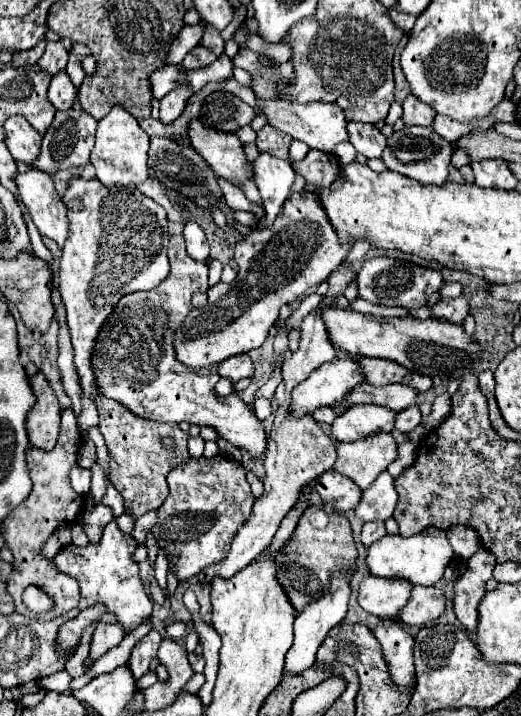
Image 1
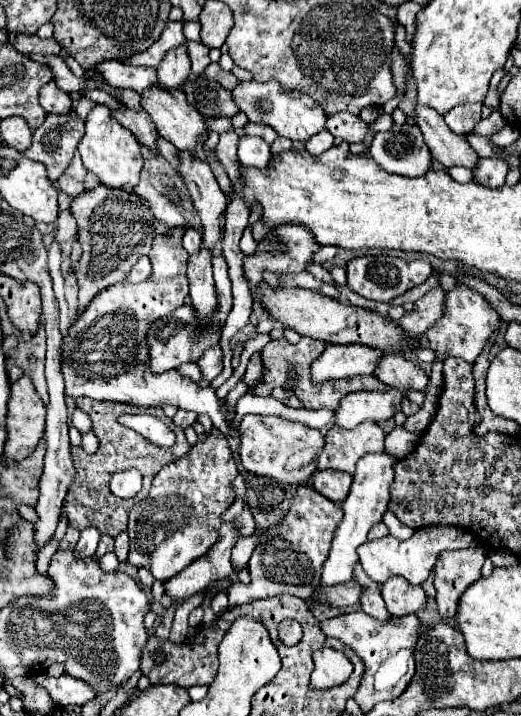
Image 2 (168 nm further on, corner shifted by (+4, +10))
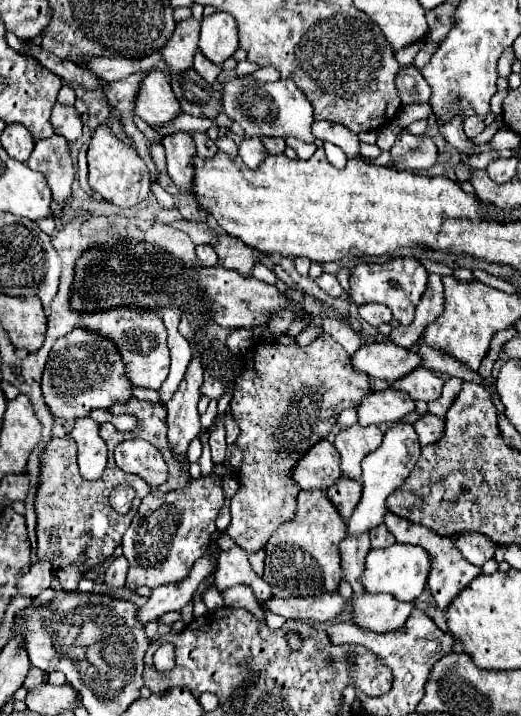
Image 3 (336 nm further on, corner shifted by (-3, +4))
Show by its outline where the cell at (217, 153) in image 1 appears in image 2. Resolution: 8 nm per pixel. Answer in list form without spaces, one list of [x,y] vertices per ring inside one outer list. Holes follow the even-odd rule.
[[[153,86],[149,90],[143,92],[143,100],[141,100],[145,112],[153,118],[155,128],[159,130],[159,134],[169,140],[171,144],[177,146],[177,150],[197,150],[197,138],[205,132],[209,132],[207,128],[207,118],[187,102],[185,94],[181,88],[177,90],[163,90],[159,86]]]

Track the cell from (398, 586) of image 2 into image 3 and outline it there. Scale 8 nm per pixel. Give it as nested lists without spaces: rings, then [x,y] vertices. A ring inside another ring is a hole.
[[[366,594],[352,600],[352,622],[372,632],[390,632],[404,626],[412,612],[412,602],[398,602],[386,594]]]

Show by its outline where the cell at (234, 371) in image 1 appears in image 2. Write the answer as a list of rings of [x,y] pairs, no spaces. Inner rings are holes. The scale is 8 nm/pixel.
[[[207,350],[197,364],[201,366],[201,372],[203,372],[205,380],[217,378],[221,374],[221,370],[223,370],[223,360],[215,350]]]

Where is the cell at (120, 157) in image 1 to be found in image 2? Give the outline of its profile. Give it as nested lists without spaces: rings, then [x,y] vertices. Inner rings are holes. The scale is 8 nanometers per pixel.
[[[95,106],[87,114],[87,130],[85,136],[79,142],[79,154],[83,158],[83,166],[91,170],[101,184],[111,188],[125,188],[125,186],[137,186],[139,174],[143,168],[143,156],[139,150],[139,142],[131,130],[121,126],[107,106]]]

